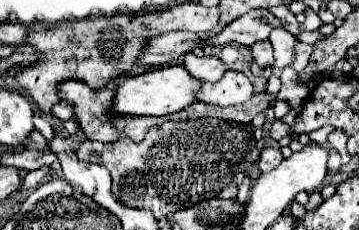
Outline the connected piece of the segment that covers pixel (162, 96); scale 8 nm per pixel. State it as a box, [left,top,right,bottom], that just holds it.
[113,65,203,115]

